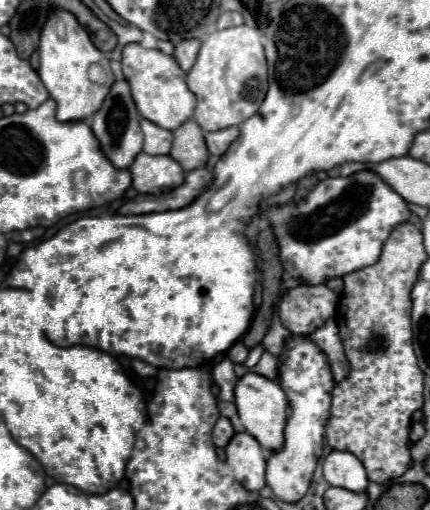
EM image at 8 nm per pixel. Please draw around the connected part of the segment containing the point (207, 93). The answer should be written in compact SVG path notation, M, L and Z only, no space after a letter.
M246 24L212 32L200 46L196 64L188 72L188 88L196 94L194 120L202 130L222 130L238 126L256 110L266 96L266 58L260 30Z

